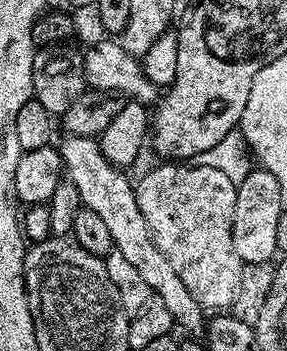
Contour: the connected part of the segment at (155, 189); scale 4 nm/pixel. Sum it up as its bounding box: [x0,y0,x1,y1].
[135,163,242,311]

